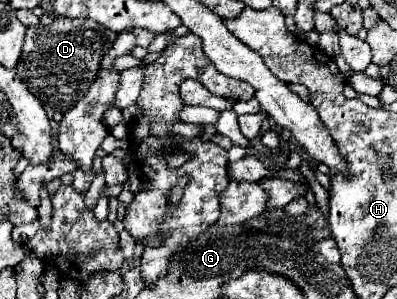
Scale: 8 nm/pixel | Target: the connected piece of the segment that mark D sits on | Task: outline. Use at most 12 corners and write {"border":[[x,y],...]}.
{"border":[[58,17],[26,29],[16,73],[68,109],[116,33]]}

